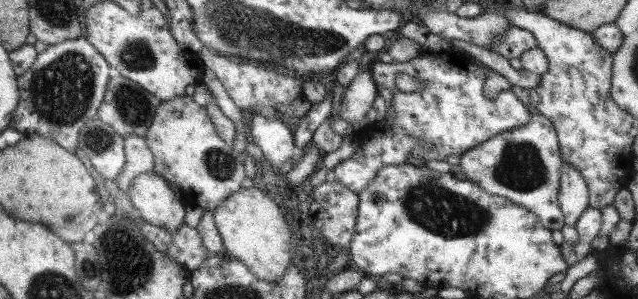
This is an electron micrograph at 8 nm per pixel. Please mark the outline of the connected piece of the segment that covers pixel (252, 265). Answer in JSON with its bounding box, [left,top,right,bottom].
[213,186,300,282]

